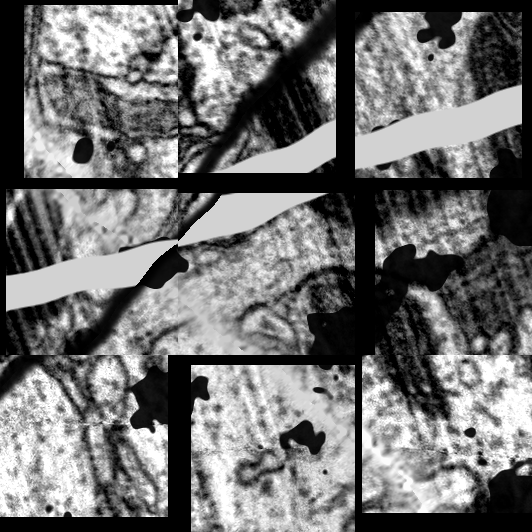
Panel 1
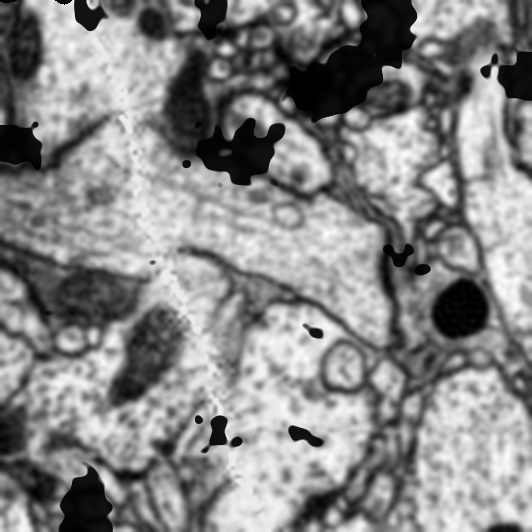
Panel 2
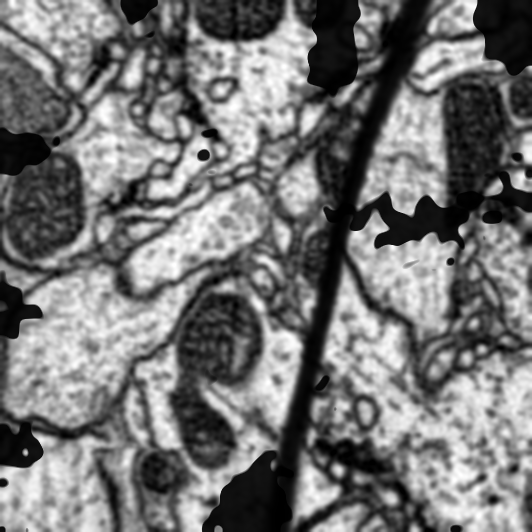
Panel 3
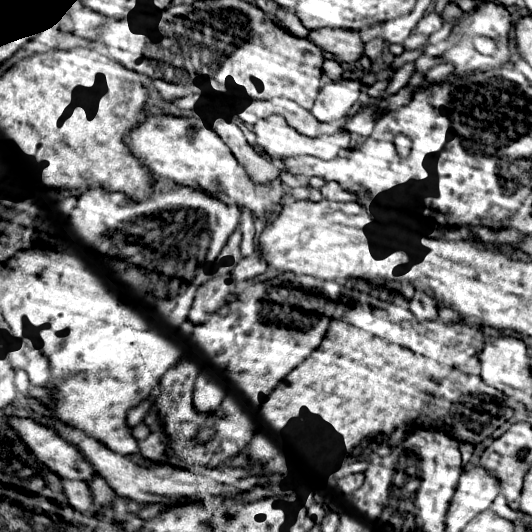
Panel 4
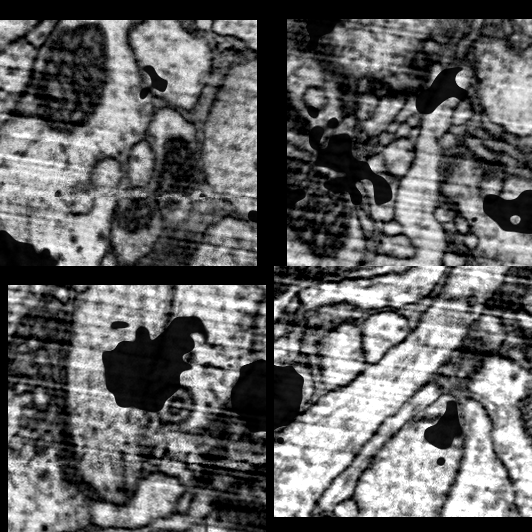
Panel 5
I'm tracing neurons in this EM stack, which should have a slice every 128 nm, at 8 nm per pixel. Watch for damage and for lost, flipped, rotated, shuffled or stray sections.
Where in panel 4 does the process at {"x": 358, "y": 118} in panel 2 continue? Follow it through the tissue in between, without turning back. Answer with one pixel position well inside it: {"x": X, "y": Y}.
{"x": 336, "y": 100}

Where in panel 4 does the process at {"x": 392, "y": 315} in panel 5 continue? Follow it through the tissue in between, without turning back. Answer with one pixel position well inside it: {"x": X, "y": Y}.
{"x": 504, "y": 364}

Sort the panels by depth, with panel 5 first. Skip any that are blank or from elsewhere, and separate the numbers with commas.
5, 4, 3, 1, 2

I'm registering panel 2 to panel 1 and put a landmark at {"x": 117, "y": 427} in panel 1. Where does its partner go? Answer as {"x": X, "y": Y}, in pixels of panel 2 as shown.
{"x": 388, "y": 434}

